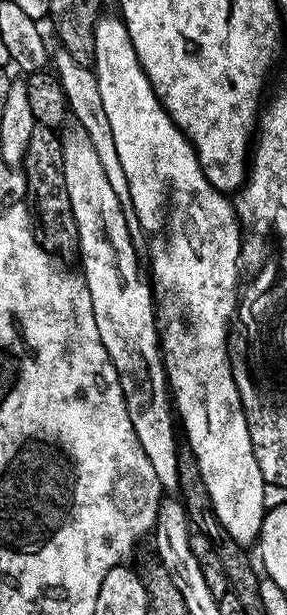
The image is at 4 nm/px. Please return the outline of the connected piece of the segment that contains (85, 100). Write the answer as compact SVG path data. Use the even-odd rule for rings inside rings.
M64 49L58 50L59 52L53 54L52 63L55 63L55 74L61 81L61 87L65 91L65 97L69 112L73 117L73 120L77 123L77 126L85 129L88 133L89 140L92 141L92 145L95 146L96 153L99 154L100 163L104 165L104 173L107 174L108 181L111 182L112 189L116 192L116 197L120 199L120 203L125 213L125 220L128 221L129 235L133 239L134 247L139 251L145 248L145 235L143 233L142 226L139 223L139 219L136 217L135 207L131 205L131 193L128 190L128 179L124 174L124 169L121 168L120 157L116 156L116 145L112 136L112 129L109 128L108 117L105 116L104 105L100 98L99 83L96 81L93 70L90 67L82 67L78 63L72 60L72 55Z

